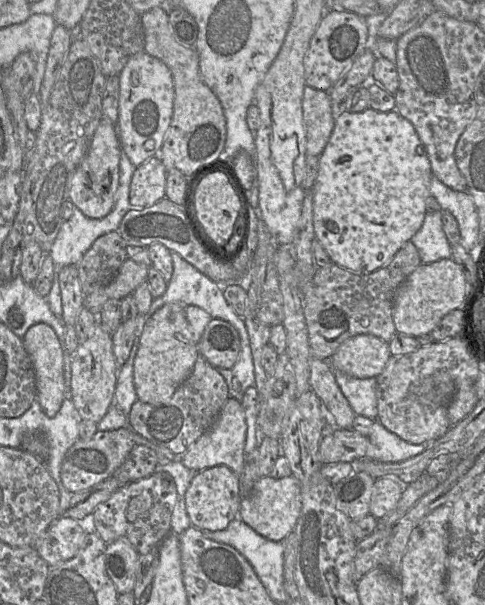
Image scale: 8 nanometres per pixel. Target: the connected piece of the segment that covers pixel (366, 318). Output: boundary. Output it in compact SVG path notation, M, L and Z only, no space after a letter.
M407 241L394 255L389 264L370 273L355 273L330 262L318 267L310 282L303 286L304 315L312 357L329 361L337 348L348 338L359 334L369 334L389 343L396 334L393 321L393 304L398 288L404 280L421 264L417 248Z

